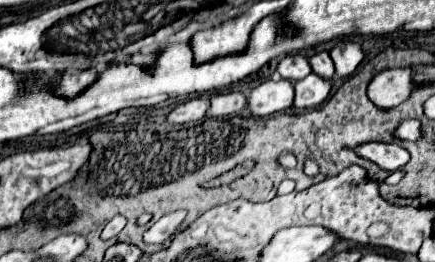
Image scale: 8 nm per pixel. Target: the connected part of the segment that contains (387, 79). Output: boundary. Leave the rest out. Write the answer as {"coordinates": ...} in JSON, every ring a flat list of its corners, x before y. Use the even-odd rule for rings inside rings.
{"coordinates":[[409,67,385,69,377,73,367,87,367,95,377,107,397,107,409,99,411,91,413,83]]}

